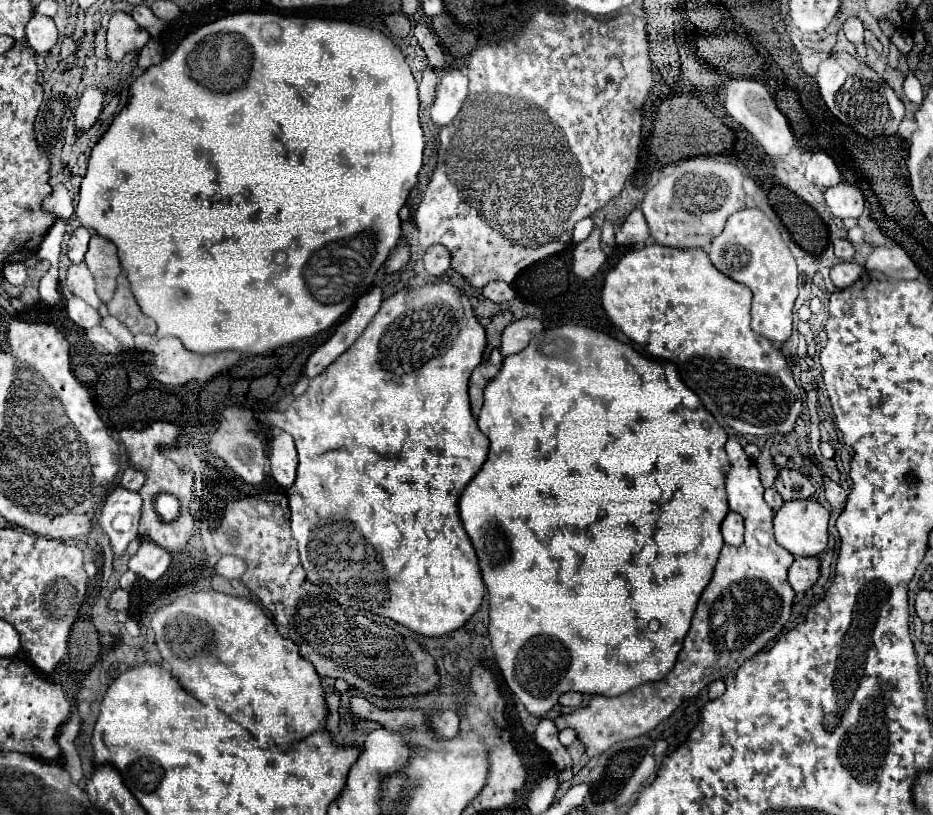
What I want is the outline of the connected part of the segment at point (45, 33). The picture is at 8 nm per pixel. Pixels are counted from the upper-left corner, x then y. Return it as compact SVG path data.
M35 13L25 27L27 45L39 55L47 53L57 43L57 35L59 33L57 33L57 27L55 27L53 19L45 17L41 13Z

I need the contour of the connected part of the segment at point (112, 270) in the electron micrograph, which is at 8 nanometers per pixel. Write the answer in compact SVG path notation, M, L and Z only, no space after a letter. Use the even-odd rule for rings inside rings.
M93 235L89 241L89 251L85 255L85 263L95 277L97 295L103 303L107 303L113 297L115 279L121 273L115 245L101 235Z

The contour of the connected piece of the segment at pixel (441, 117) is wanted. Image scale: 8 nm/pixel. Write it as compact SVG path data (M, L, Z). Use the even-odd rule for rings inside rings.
M447 69L441 73L441 81L437 85L437 97L431 107L431 119L435 125L449 125L459 113L463 101L467 97L467 77L459 69Z

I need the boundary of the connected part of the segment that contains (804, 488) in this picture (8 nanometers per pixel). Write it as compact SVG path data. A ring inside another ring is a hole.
M781 469L777 479L775 479L775 489L781 493L781 497L785 501L791 499L809 499L815 493L815 487L811 485L811 481L793 469Z

